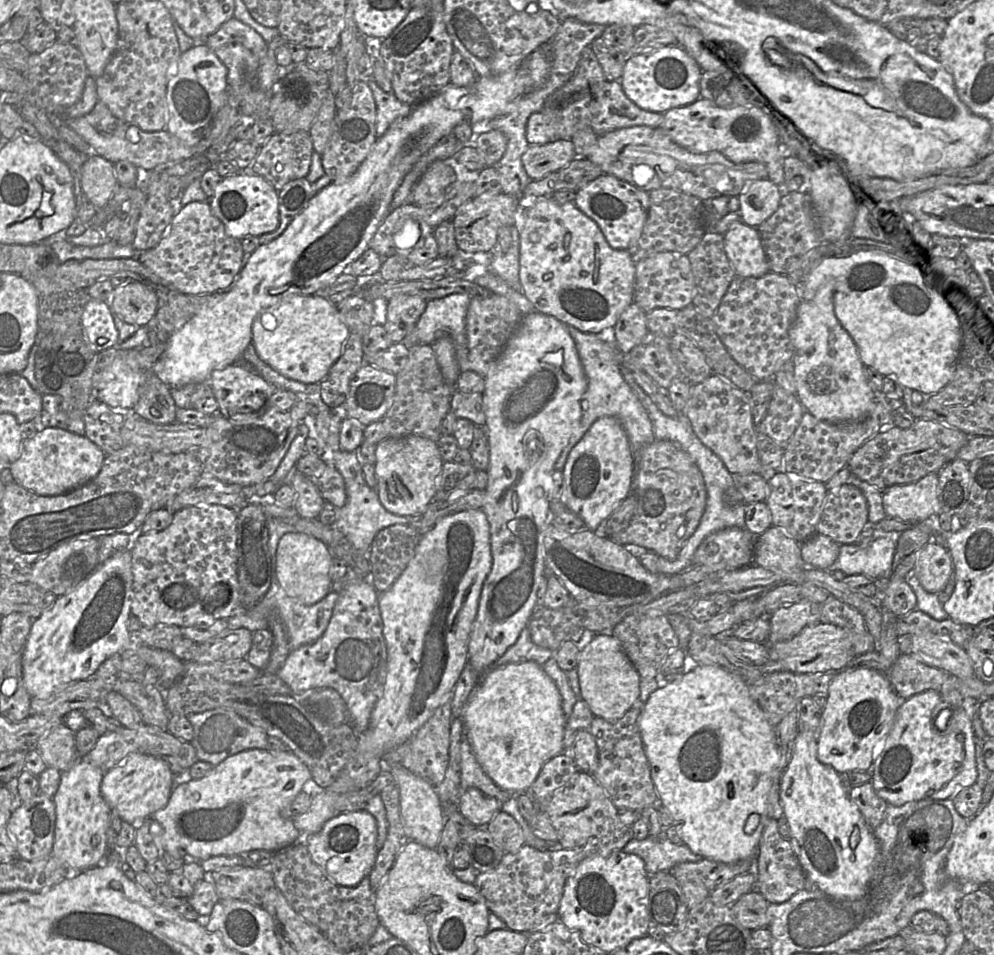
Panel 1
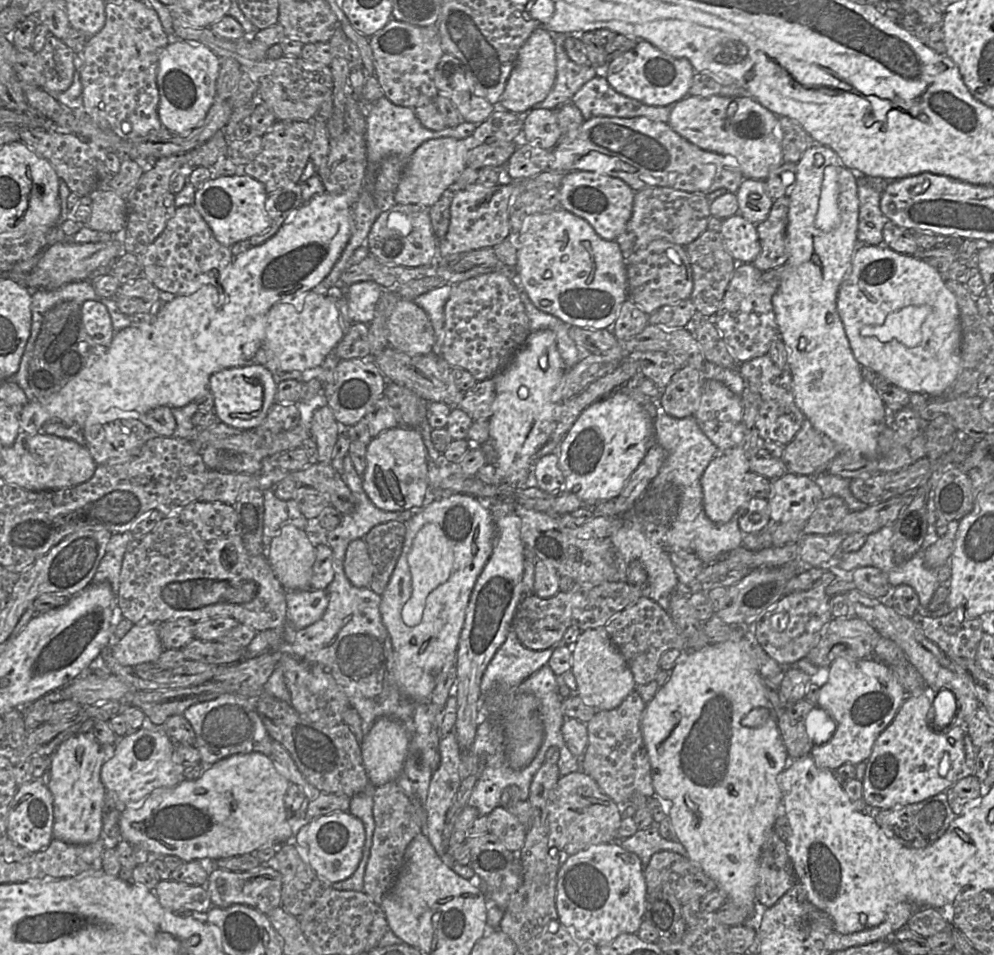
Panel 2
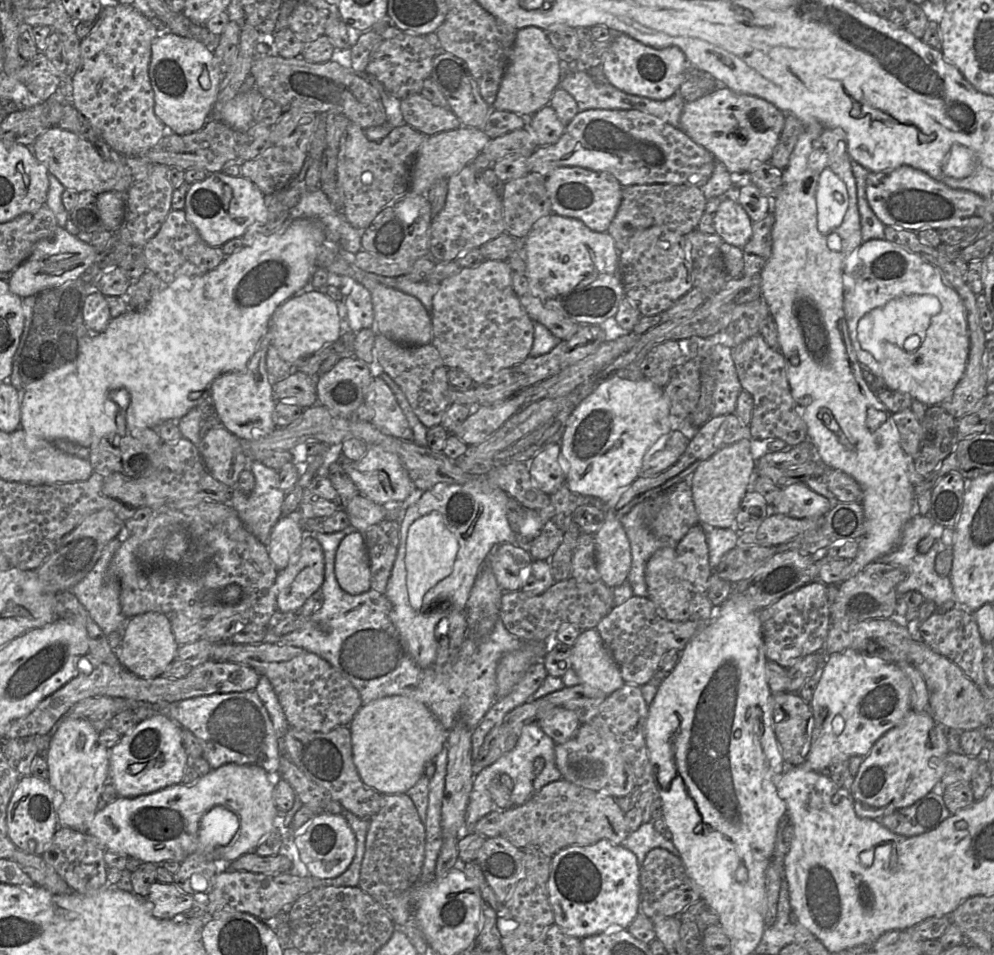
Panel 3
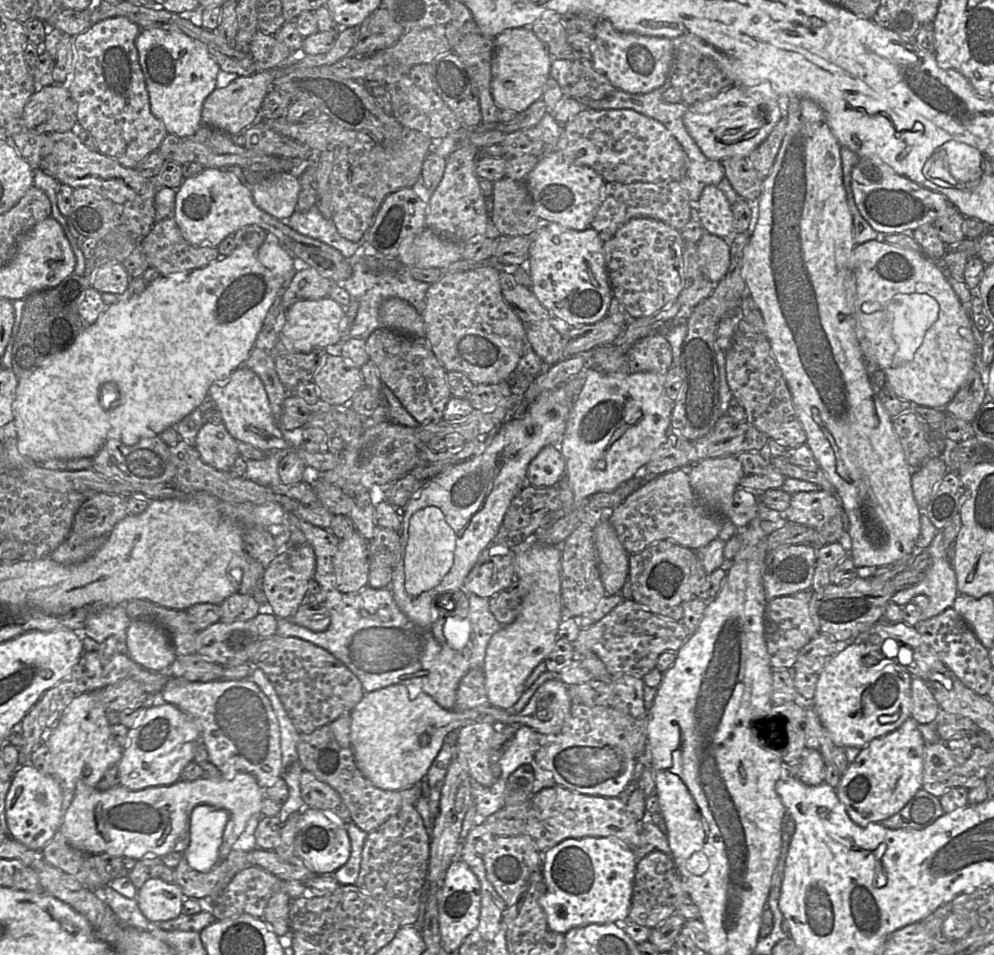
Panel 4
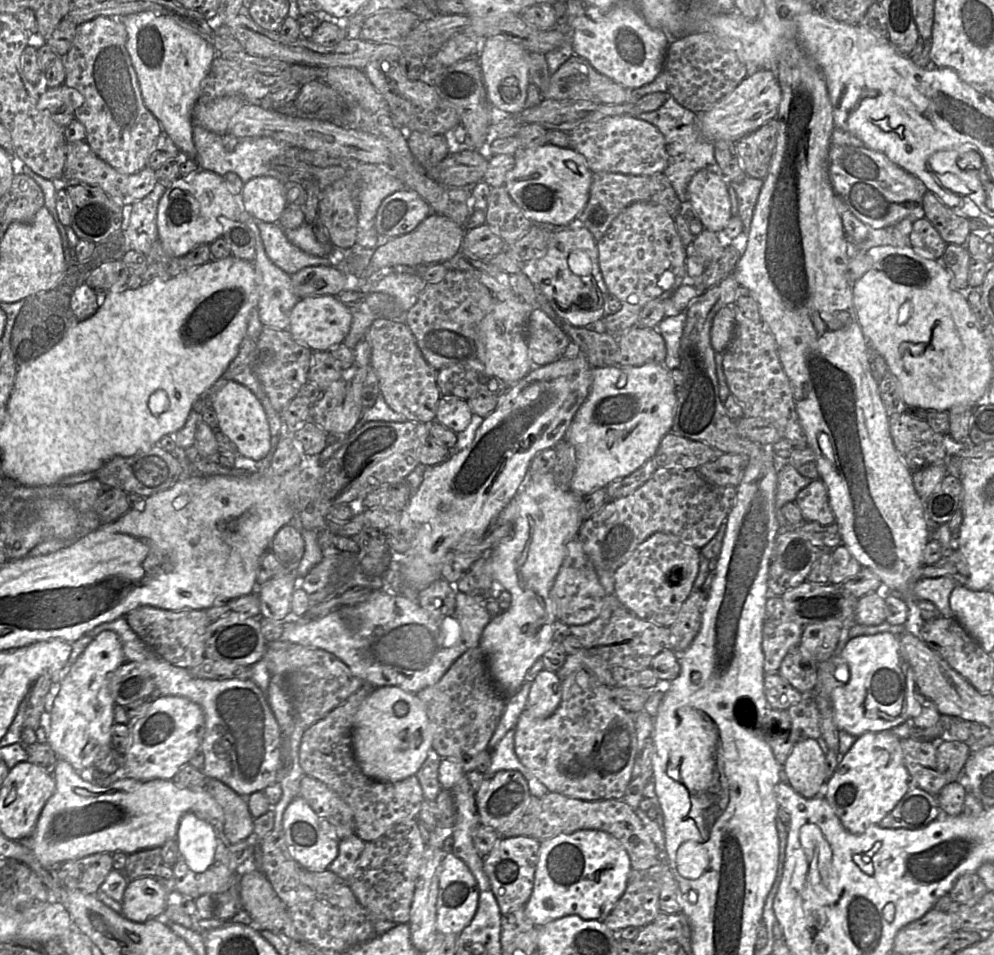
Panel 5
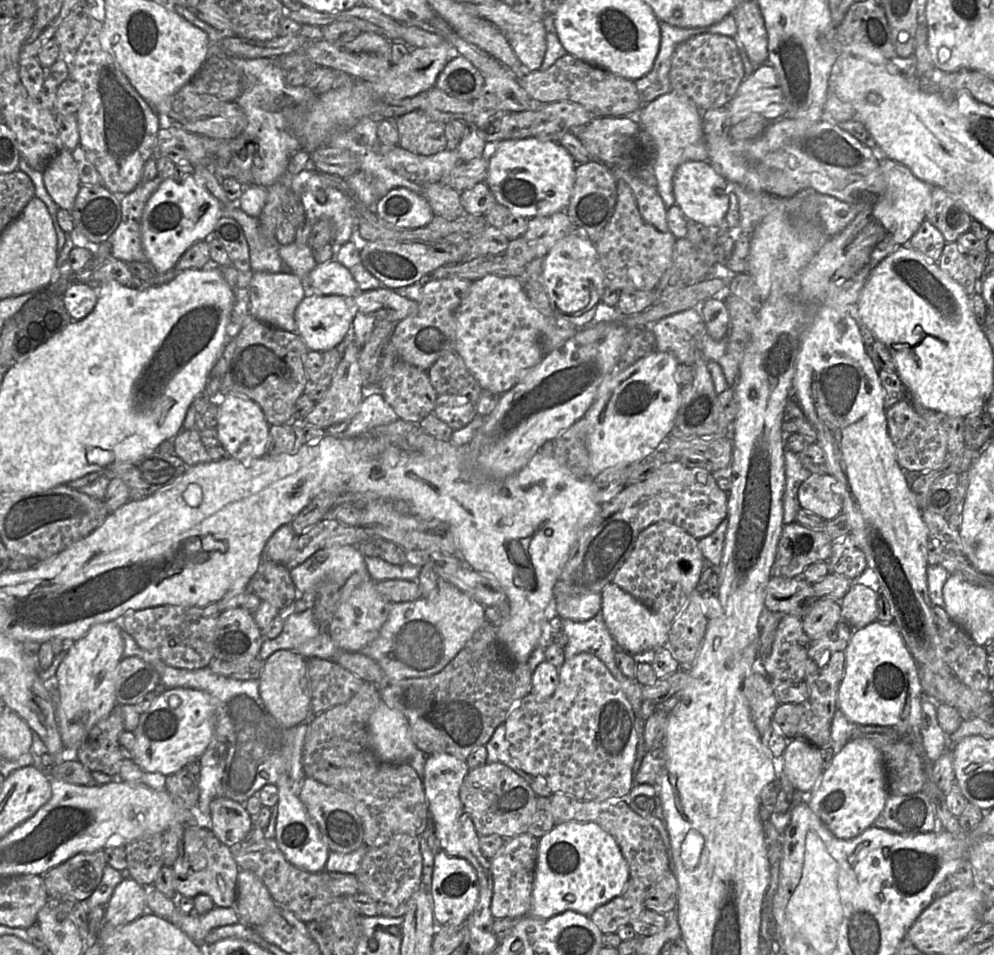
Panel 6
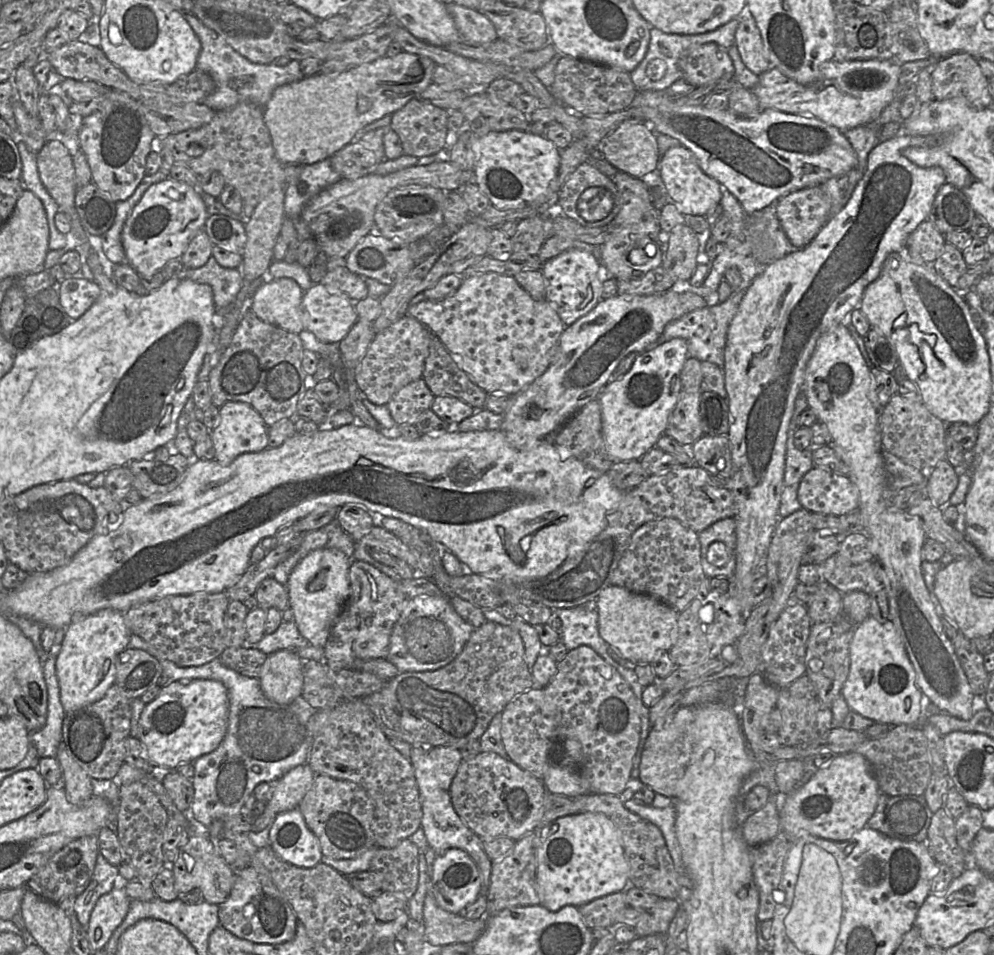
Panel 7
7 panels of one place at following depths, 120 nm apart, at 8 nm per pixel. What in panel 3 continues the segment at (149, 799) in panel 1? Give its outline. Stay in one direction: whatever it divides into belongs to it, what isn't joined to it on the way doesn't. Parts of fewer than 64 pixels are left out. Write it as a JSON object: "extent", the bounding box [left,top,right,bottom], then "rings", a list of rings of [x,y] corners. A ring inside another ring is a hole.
{"extent":[109,714,188,797],"rings":[[[165,714],[142,720],[110,749],[109,780],[119,796],[137,797],[182,783],[188,754],[182,744],[182,727]]]}

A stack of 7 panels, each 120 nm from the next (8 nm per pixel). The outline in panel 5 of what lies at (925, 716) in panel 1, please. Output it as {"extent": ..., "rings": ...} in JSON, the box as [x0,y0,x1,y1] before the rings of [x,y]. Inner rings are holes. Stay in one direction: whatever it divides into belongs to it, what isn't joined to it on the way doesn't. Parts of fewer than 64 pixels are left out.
{"extent":[820,731,909,835],"rings":[[[883,731],[866,732],[857,737],[849,751],[840,757],[834,774],[825,782],[820,795],[827,801],[843,828],[850,834],[860,835],[893,810],[908,790],[909,773],[904,765],[900,739],[891,731]]]}

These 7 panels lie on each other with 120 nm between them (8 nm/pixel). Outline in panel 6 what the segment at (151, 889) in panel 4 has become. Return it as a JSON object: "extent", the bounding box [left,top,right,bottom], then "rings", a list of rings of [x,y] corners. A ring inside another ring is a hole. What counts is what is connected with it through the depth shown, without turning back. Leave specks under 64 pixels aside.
{"extent":[103,878,147,927],"rings":[[[131,878],[119,883],[104,907],[103,924],[113,927],[126,925],[147,911],[147,887]]]}

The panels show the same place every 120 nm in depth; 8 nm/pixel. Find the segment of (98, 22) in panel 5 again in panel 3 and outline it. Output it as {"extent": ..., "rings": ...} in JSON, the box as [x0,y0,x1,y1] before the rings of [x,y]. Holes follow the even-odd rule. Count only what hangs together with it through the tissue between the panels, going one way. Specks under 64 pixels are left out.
{"extent":[71,2,165,156],"rings":[[[105,2],[90,33],[80,41],[80,62],[72,76],[71,104],[90,122],[109,147],[123,156],[137,156],[153,148],[165,135],[165,125],[154,112],[149,78],[151,45],[160,35],[157,27],[132,5]]]}

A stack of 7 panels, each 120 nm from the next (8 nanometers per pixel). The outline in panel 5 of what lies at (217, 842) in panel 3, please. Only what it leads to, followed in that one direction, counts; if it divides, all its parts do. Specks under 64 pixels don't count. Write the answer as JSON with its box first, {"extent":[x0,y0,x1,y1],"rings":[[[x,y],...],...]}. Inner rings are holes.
{"extent":[176,813,217,873],"rings":[[[194,813],[185,814],[179,823],[176,840],[180,853],[193,872],[201,873],[211,866],[217,839],[209,822]]]}

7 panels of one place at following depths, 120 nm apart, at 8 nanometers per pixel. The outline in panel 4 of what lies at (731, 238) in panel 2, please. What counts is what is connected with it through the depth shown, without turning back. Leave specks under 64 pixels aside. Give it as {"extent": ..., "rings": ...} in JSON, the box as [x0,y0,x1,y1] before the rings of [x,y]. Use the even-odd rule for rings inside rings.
{"extent":[698,185,734,239],"rings":[[[707,185],[698,201],[705,232],[729,239],[734,234],[732,205],[718,185]]]}

